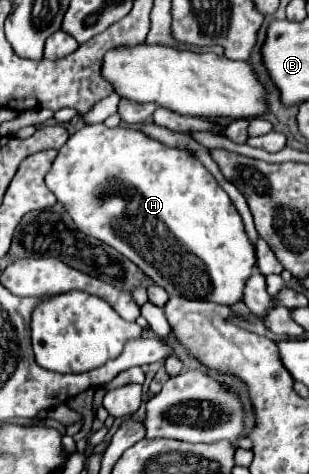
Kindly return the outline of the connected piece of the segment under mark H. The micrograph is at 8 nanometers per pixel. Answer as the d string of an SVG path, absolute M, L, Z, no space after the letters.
M103 123L89 125L89 127L79 129L75 135L71 135L69 141L59 149L59 155L55 157L55 161L51 163L51 169L45 175L45 185L51 189L51 193L57 197L57 201L67 209L67 213L71 215L73 223L77 225L77 229L81 233L95 237L95 239L111 245L113 249L117 249L121 255L129 257L141 271L147 273L147 277L151 277L169 295L177 295L177 297L185 297L185 299L199 299L199 301L213 301L213 303L219 303L219 305L233 305L233 303L241 301L245 281L253 273L255 249L251 247L251 243L245 235L241 215L237 213L229 195L219 187L215 177L191 153L167 147L161 141L151 139L145 133L141 133L139 129L133 129L133 127L113 127L113 129L109 129Z

